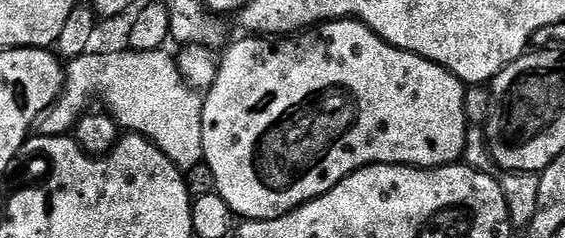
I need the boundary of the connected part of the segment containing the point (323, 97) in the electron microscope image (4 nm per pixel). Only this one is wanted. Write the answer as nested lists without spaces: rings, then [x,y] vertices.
[[[337,18],[334,22],[323,22],[313,28],[307,28],[289,36],[242,36],[239,42],[232,42],[225,47],[225,50],[227,49],[226,55],[223,58],[221,56],[220,61],[217,63],[215,80],[210,88],[205,91],[202,99],[202,127],[204,128],[204,161],[208,164],[208,168],[212,168],[212,176],[216,176],[214,189],[228,204],[228,208],[232,208],[232,212],[239,219],[251,222],[263,222],[264,220],[272,220],[285,214],[291,214],[298,206],[310,202],[313,198],[324,196],[329,190],[336,188],[336,184],[340,184],[340,180],[344,180],[352,171],[363,170],[365,166],[416,166],[423,170],[433,170],[435,166],[455,165],[466,153],[468,119],[466,115],[467,87],[464,83],[455,74],[445,70],[440,64],[436,64],[432,60],[424,60],[412,52],[401,50],[392,44],[388,44],[379,34],[372,32],[372,28],[368,28],[363,22],[358,21],[357,18]]]

